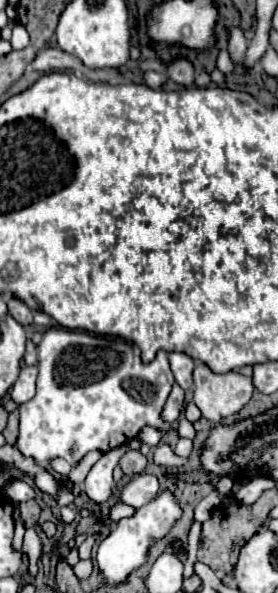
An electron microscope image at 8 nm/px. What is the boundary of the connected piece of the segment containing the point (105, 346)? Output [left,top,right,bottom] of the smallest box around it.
[16,329,174,465]

